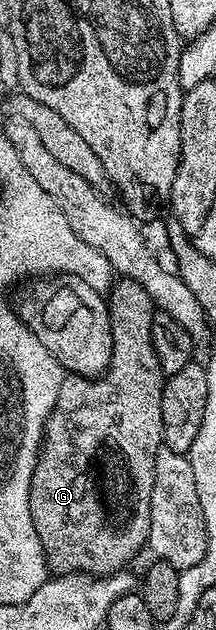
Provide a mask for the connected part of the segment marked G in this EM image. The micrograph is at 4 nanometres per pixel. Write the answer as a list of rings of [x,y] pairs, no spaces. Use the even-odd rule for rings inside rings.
[[[122,277],[115,280],[108,289],[110,306],[110,322],[112,323],[112,359],[110,366],[101,377],[82,377],[78,373],[63,376],[60,383],[60,395],[56,399],[56,407],[46,421],[46,431],[42,434],[42,448],[38,451],[38,462],[32,475],[30,488],[30,510],[32,523],[36,527],[36,535],[40,535],[40,543],[46,548],[46,564],[55,574],[92,573],[95,577],[105,577],[108,573],[125,570],[126,565],[141,549],[147,548],[150,539],[150,512],[152,511],[152,487],[156,475],[156,455],[163,448],[162,440],[162,387],[164,374],[160,367],[160,359],[156,359],[156,347],[152,347],[152,319],[156,312],[154,300],[132,279]]]

